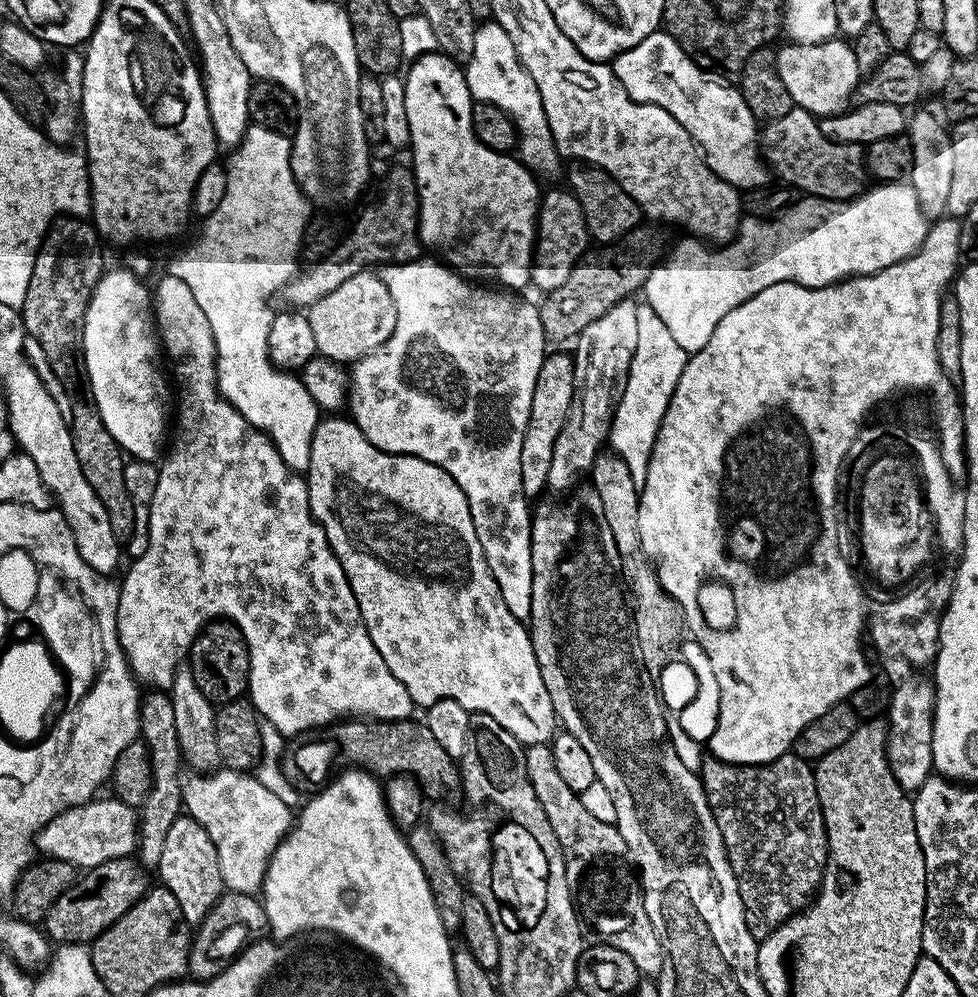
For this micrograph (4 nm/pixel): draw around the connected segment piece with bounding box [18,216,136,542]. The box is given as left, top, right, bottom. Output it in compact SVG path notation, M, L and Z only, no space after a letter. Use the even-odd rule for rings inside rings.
M65 216L53 220L44 233L44 241L40 243L34 270L30 274L30 286L26 286L26 298L18 311L24 320L25 333L31 343L33 340L44 351L43 363L54 370L62 392L68 395L72 445L74 454L78 454L82 474L86 482L90 482L90 490L98 494L98 502L106 506L114 538L127 542L134 534L136 519L130 494L126 490L126 456L110 430L106 430L106 422L102 422L102 414L98 414L98 406L92 401L88 387L88 377L84 375L84 315L92 297L92 288L106 271L100 244L100 233L95 224L87 219Z

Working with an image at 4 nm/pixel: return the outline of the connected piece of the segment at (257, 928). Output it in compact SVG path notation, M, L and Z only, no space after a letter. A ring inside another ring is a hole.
M225 891L214 902L210 914L195 929L188 951L188 976L193 980L209 980L227 968L249 944L256 943L268 932L268 919L263 903L253 894Z

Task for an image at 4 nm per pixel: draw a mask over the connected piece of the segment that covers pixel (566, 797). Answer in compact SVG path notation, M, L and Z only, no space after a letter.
M551 743L527 745L524 757L530 786L534 786L538 802L542 802L542 810L554 830L554 838L558 838L564 856L580 856L580 852L584 852L584 856L588 856L588 852L592 852L592 856L596 856L596 852L628 854L626 842L615 824L607 824L601 822L599 818L594 818L594 814L590 814L590 810L582 806L580 794L570 790L570 786L566 786L565 780L558 775L558 770L554 767Z

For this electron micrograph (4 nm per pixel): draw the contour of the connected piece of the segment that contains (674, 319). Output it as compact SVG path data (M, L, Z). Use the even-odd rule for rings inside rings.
M880 182L875 186L877 188L869 187L867 190L861 192L860 195L854 197L853 200L800 198L804 200L797 199L795 203L785 208L784 211L775 218L741 219L735 237L727 241L723 246L709 246L707 243L701 242L696 238L684 238L688 240L682 241L673 252L671 249L671 251L667 253L666 259L657 264L656 267L653 268L652 273L648 275L642 289L643 299L654 310L654 314L658 314L658 318L662 318L662 323L668 327L670 335L678 341L678 346L682 346L684 352L691 354L702 350L702 346L706 346L706 342L710 342L710 334L714 334L714 326L718 326L718 322L722 322L722 318L726 318L726 314L730 314L730 310L734 310L734 306L742 306L742 302L754 298L754 294L766 290L766 286L774 286L778 282L794 282L795 284L801 284L807 288L821 288L827 284L837 284L839 280L846 280L849 276L873 276L876 272L882 271L886 266L894 266L898 262L902 262L906 257L912 256L920 249L928 233L930 221L928 217L925 216L922 206L918 206L918 194L914 194L911 183Z

